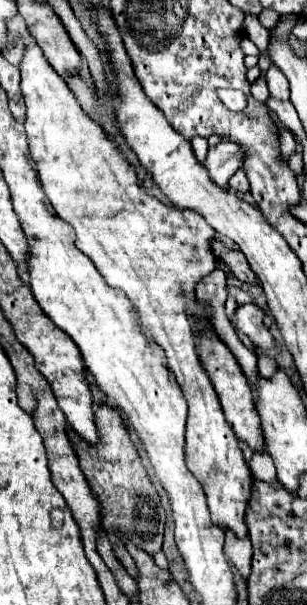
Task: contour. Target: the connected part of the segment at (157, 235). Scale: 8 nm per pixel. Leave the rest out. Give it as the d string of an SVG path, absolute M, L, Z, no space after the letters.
M29 38L19 70L21 90L27 104L25 132L29 134L31 158L37 164L43 192L51 200L55 214L75 228L75 246L93 260L95 268L101 272L109 286L123 290L127 298L131 298L137 316L141 318L141 322L145 322L145 330L149 330L149 334L153 334L153 340L165 350L167 368L179 382L183 396L189 404L185 434L187 468L195 474L195 478L205 490L213 522L221 522L221 526L233 530L239 538L243 538L247 536L243 516L249 504L253 478L239 448L239 440L223 416L219 396L213 390L209 376L205 374L205 368L197 354L197 336L193 334L191 318L187 314L187 310L197 310L197 300L193 296L195 284L217 268L217 260L209 250L209 240L215 236L215 230L199 212L165 206L137 184L137 174L127 162L125 154L103 132L103 128L99 124L93 124L93 120L83 112L79 100L75 100L75 94L69 90L65 80L49 66L49 62L45 62L43 52L33 38Z

